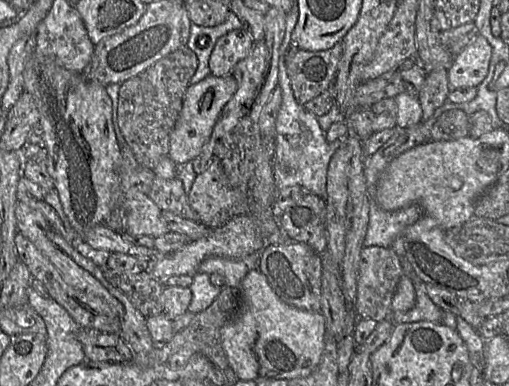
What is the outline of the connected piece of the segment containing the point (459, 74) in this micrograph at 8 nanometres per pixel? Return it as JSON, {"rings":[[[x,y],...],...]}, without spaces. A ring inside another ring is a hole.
{"rings":[[[477,34],[467,46],[452,56],[448,67],[451,89],[477,87],[487,76],[491,56],[490,43]]]}

